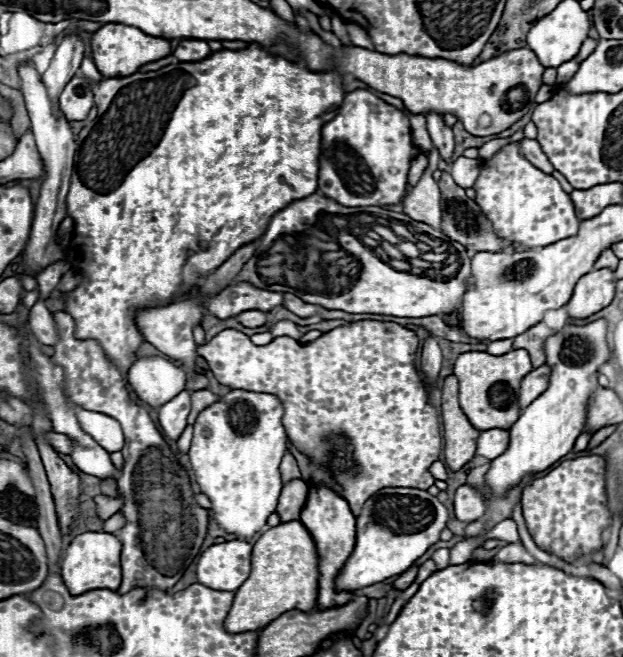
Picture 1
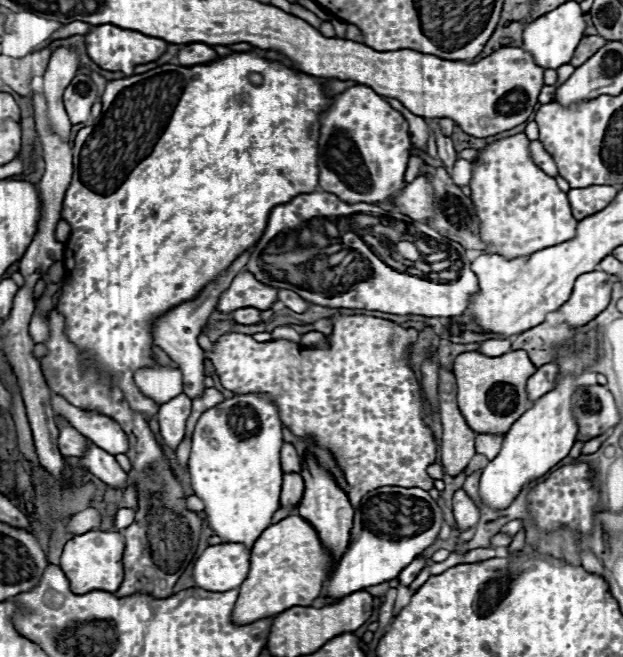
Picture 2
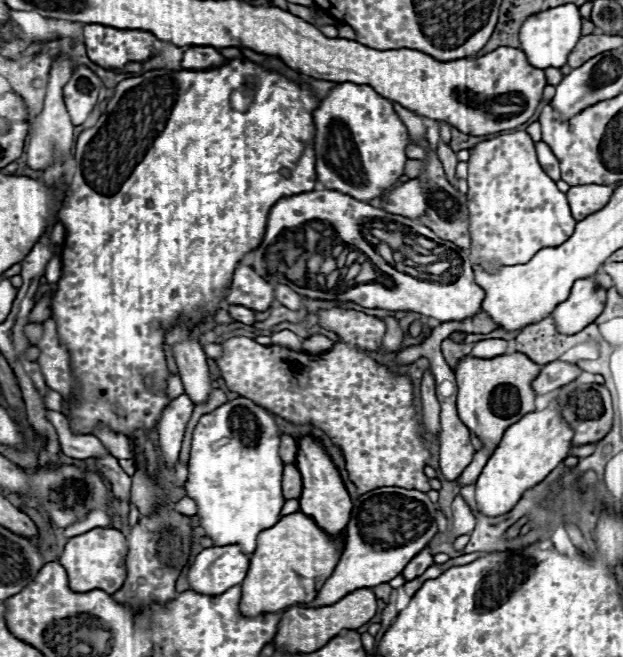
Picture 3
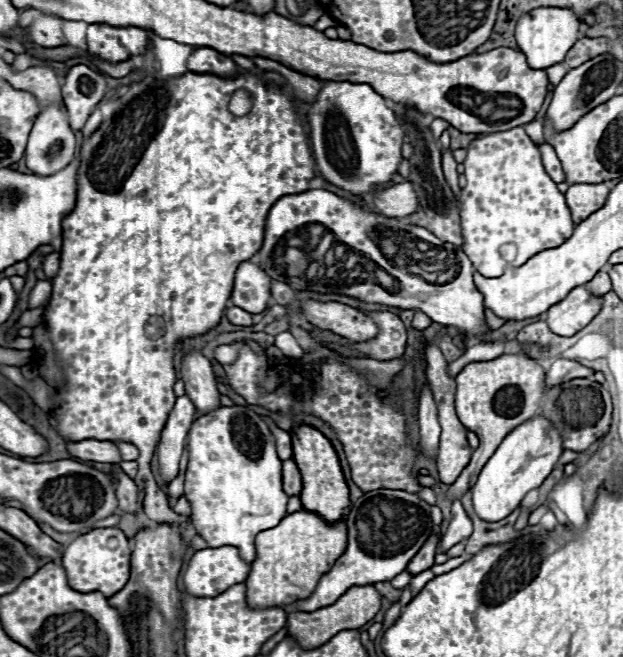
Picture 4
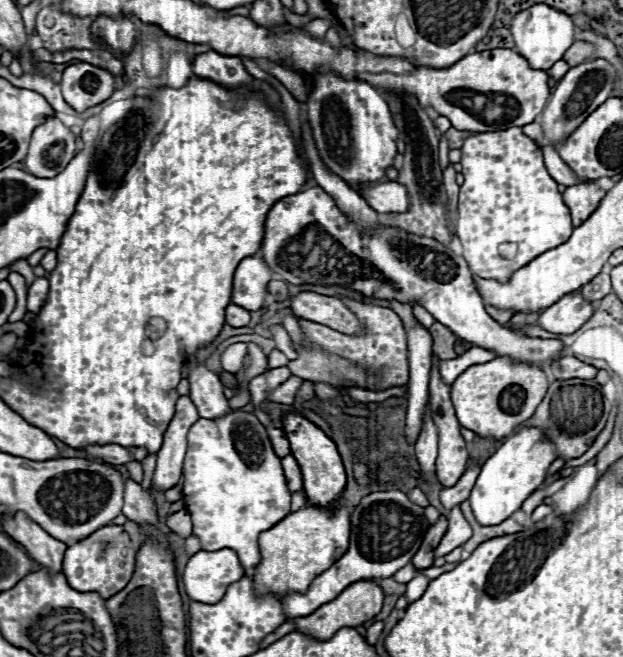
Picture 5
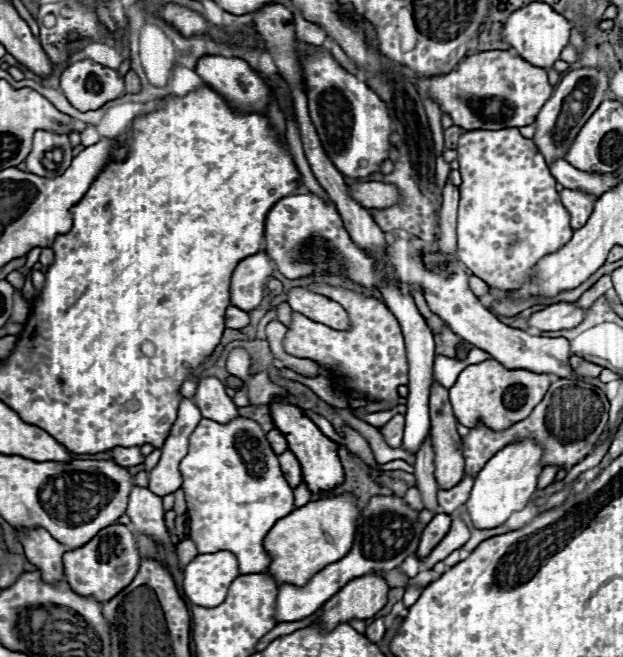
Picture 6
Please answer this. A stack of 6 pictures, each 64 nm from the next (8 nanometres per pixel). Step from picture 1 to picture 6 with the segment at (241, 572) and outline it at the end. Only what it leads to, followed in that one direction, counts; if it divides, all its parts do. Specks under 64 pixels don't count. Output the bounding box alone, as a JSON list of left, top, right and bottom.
[184,552,238,608]

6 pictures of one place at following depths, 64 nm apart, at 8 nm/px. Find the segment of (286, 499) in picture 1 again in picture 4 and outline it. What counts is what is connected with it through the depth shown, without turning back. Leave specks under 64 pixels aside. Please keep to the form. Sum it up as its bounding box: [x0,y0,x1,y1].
[284,458,302,496]

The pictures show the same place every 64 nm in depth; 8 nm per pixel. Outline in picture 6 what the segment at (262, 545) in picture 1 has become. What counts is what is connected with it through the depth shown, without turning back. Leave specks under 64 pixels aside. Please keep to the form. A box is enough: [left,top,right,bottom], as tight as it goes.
[264,494,360,586]

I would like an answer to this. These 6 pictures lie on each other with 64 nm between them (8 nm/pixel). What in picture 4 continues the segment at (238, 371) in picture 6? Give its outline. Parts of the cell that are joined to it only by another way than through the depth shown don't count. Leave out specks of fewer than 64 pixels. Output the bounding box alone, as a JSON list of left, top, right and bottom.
[214,342,242,366]

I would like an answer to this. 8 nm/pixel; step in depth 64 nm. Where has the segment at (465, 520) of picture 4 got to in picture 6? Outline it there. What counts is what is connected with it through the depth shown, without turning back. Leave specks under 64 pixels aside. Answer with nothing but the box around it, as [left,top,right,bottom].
[420,518,470,570]

